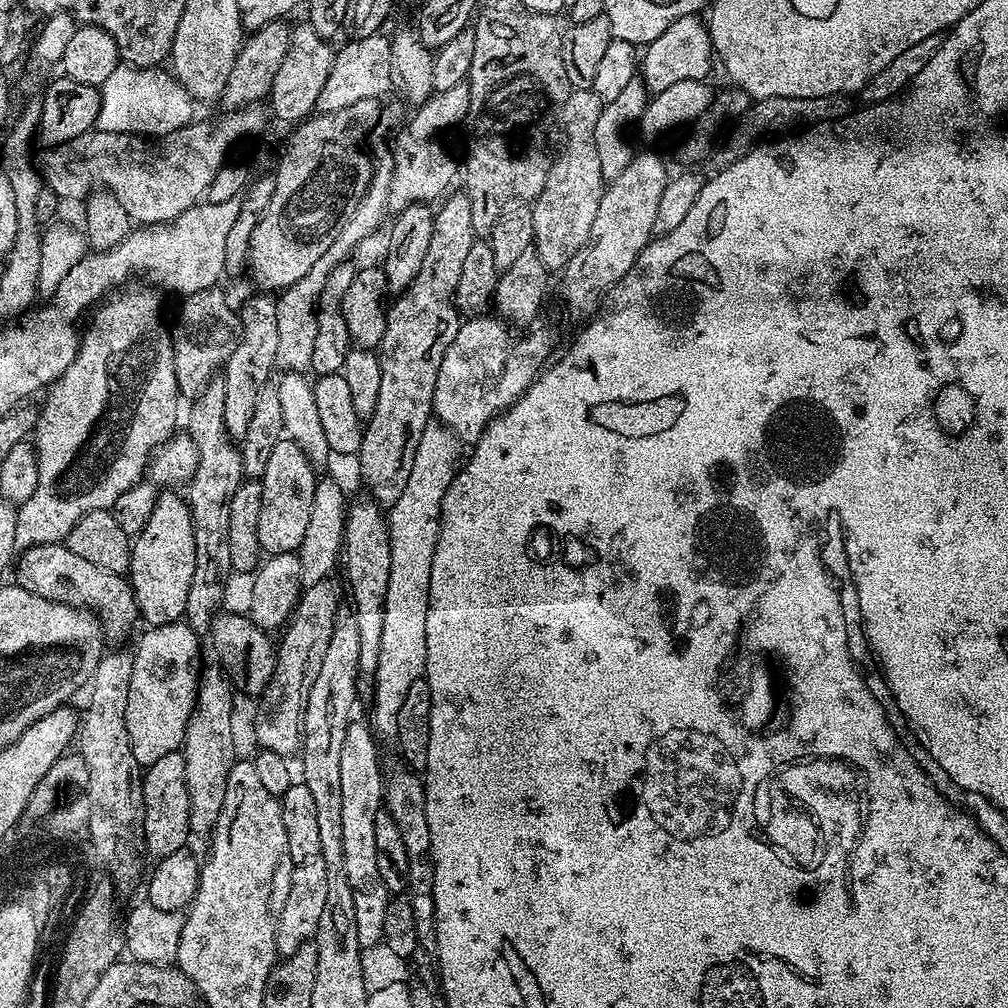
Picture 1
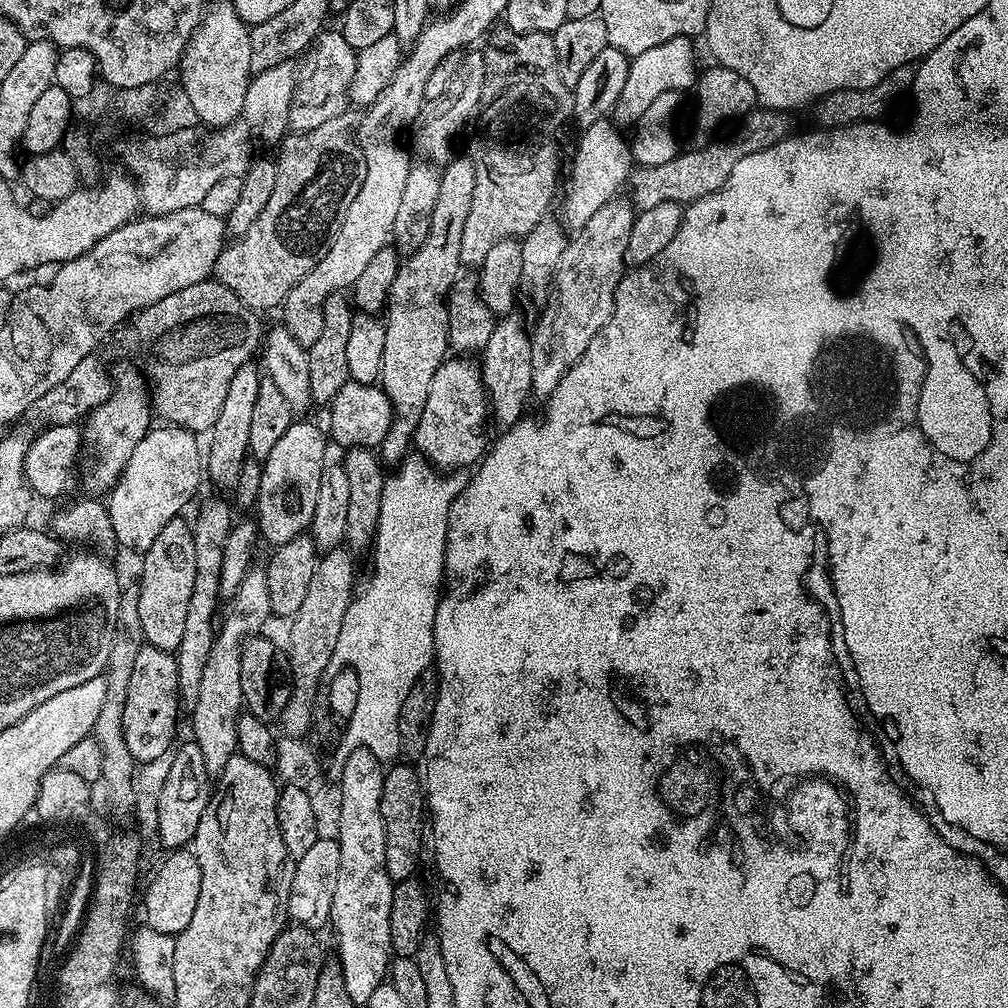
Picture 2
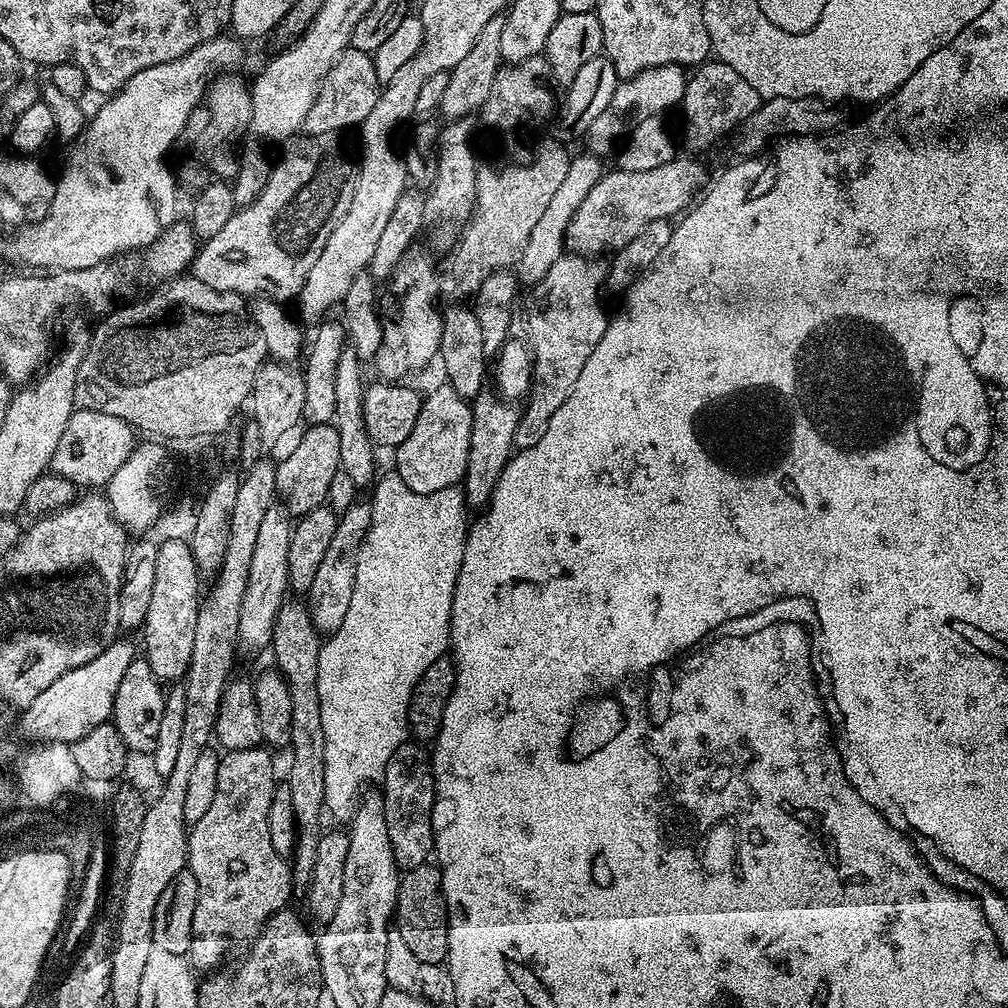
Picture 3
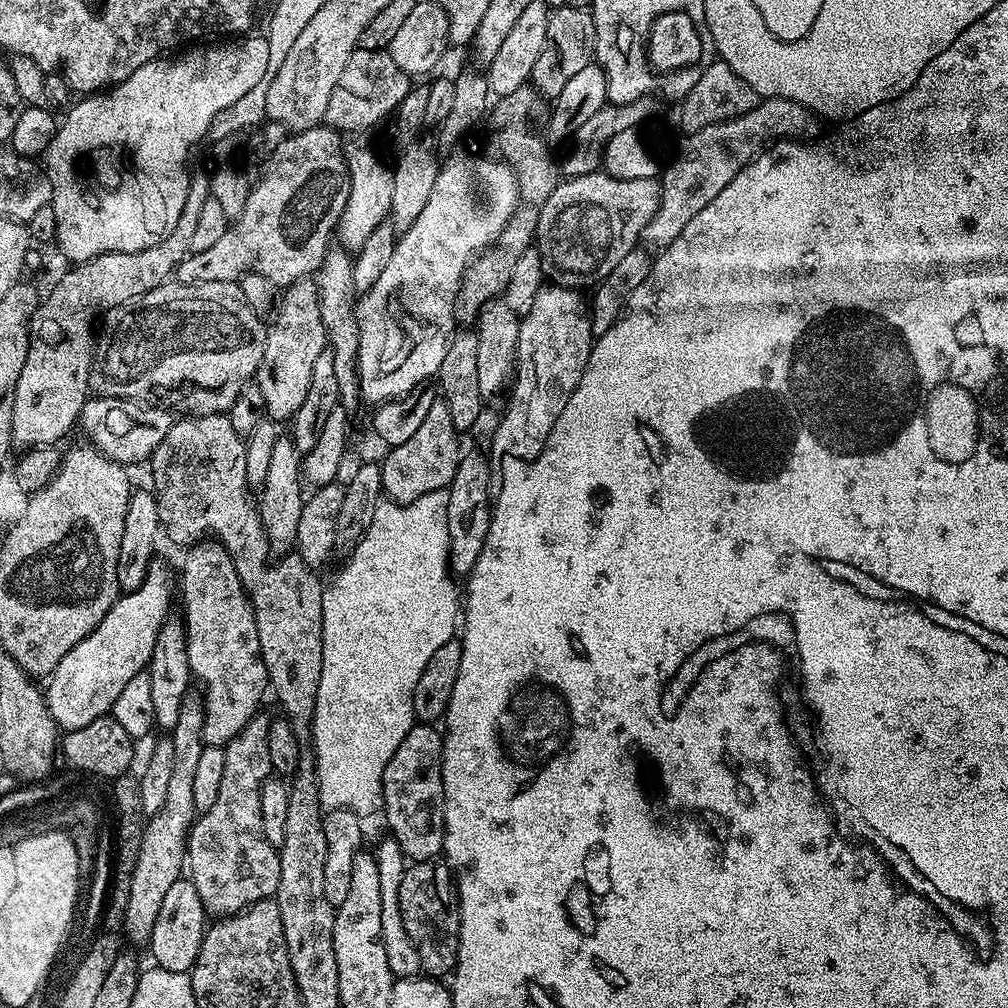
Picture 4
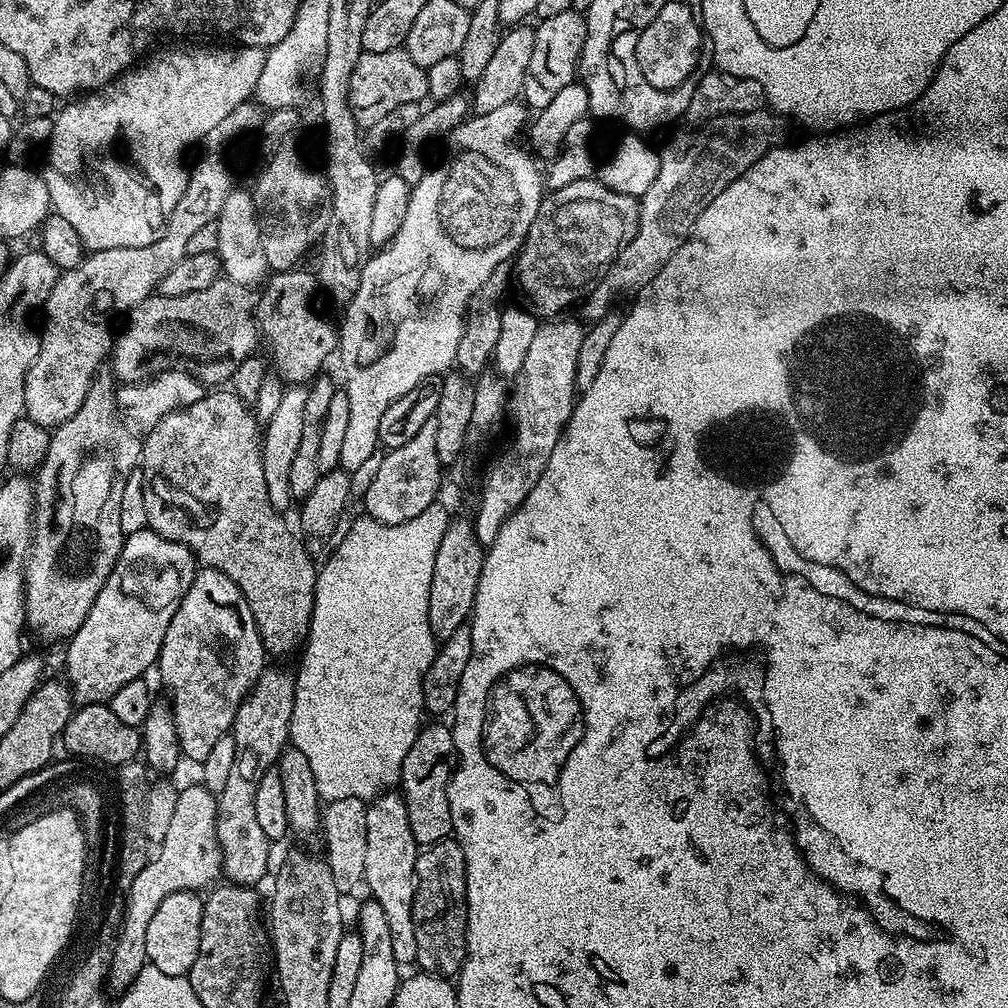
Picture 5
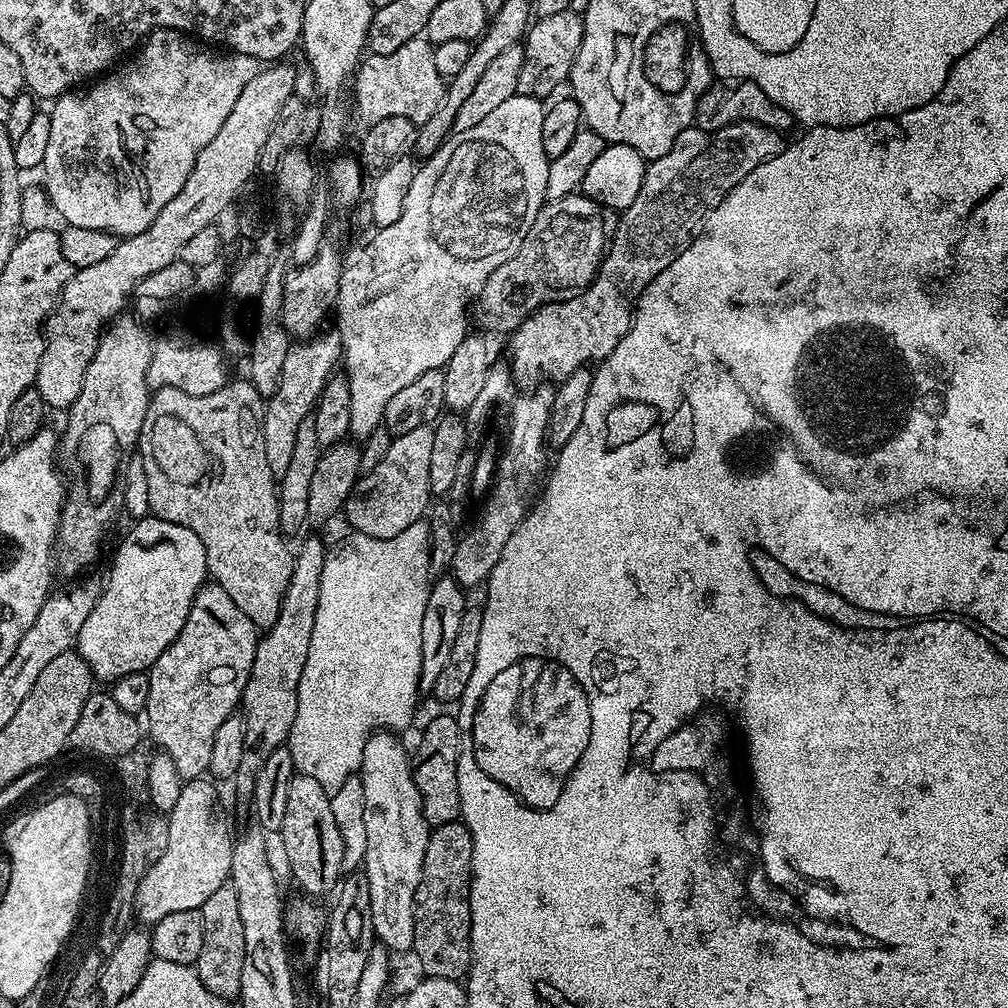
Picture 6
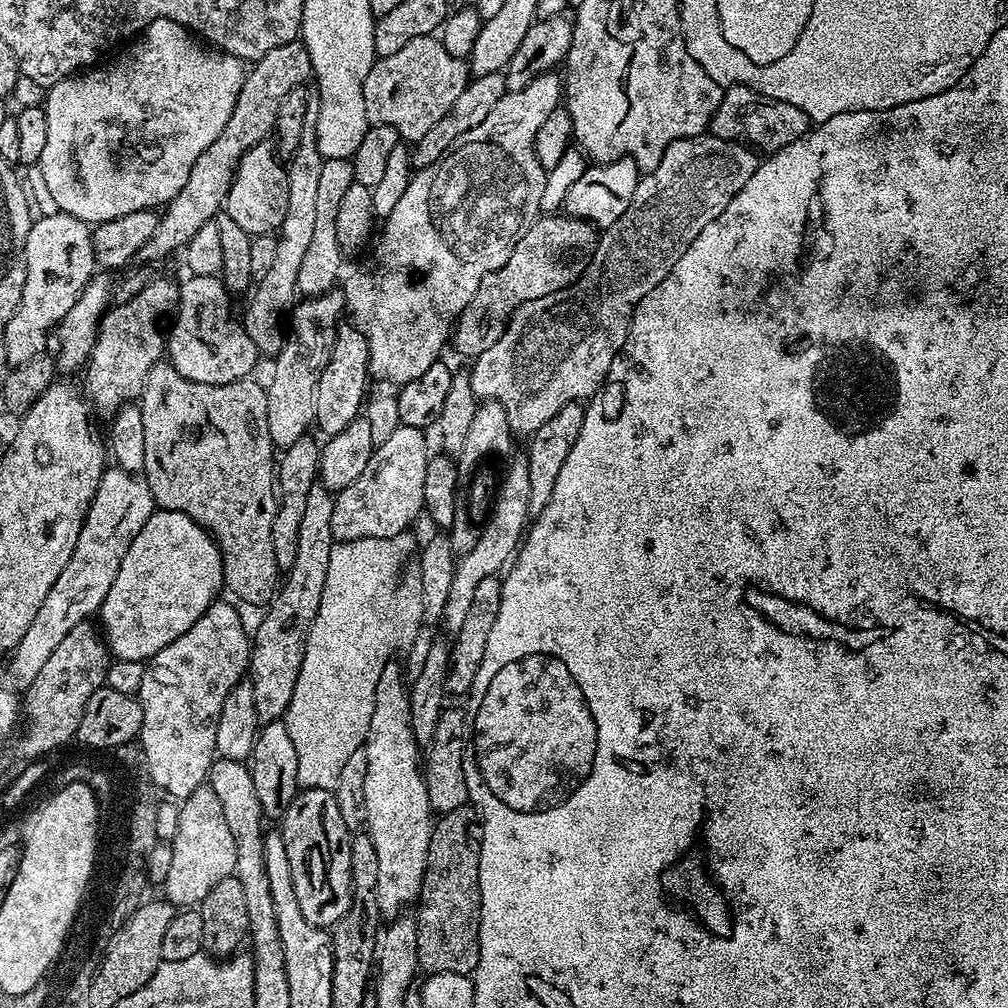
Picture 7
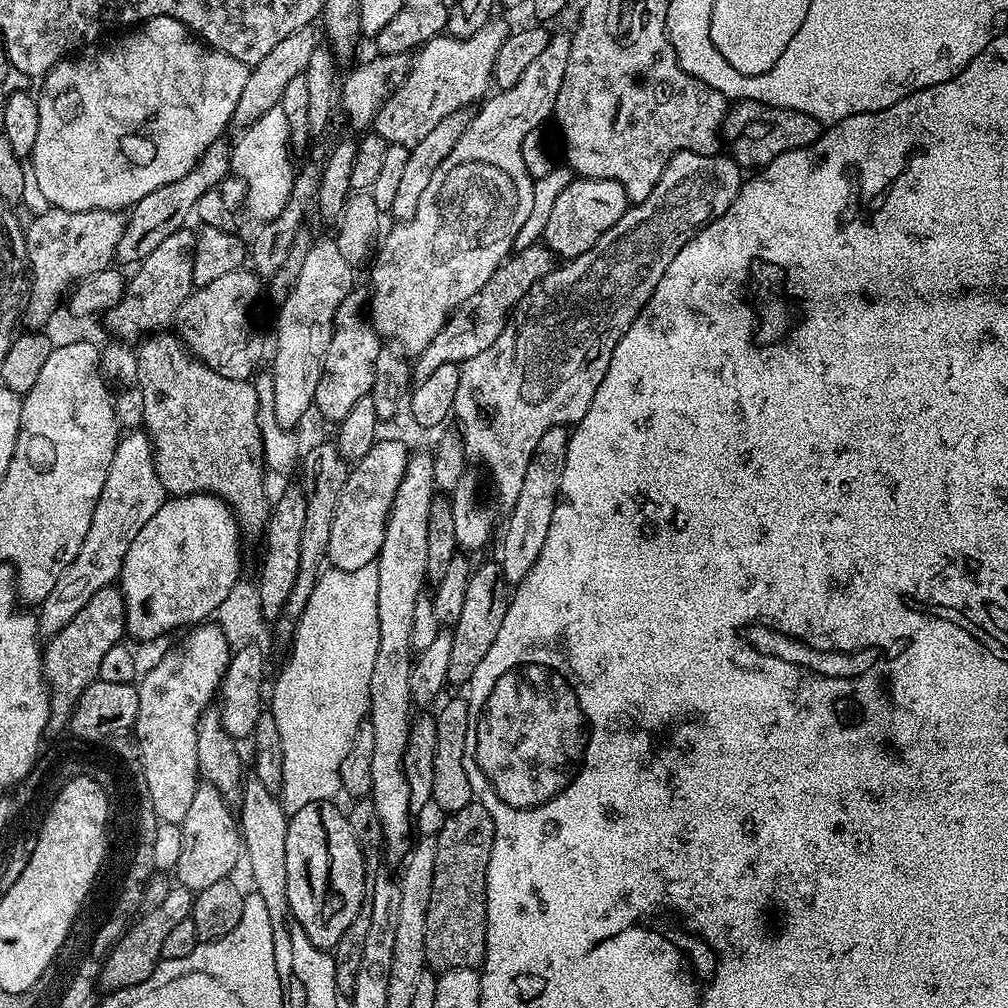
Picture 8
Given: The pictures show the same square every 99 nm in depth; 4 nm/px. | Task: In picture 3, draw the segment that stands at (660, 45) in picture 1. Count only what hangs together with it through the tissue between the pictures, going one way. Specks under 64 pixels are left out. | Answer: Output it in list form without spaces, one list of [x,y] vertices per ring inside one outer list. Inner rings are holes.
[[[678,64],[654,66],[642,70],[636,76],[621,79],[614,90],[614,98],[610,98],[610,106],[590,122],[586,133],[587,151],[591,155],[608,158],[621,147],[622,141],[642,122],[642,118],[660,116],[667,108],[672,108],[684,99],[684,91],[688,85],[685,69]]]

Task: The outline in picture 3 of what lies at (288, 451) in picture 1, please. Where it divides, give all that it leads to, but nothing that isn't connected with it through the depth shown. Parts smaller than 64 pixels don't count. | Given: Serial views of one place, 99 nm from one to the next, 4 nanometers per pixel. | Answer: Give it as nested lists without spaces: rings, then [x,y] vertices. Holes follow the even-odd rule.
[[[335,423],[313,424],[305,427],[300,441],[276,466],[276,494],[285,512],[293,518],[305,516],[310,510],[321,507],[328,499],[330,482],[340,470],[338,458],[338,430]]]

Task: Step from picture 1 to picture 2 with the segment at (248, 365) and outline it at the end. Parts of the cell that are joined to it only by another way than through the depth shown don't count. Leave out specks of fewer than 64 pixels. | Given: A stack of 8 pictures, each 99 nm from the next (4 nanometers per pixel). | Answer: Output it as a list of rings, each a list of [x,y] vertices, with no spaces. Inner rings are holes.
[[[249,362],[241,366],[238,374],[234,374],[226,398],[222,402],[222,411],[210,430],[212,441],[206,444],[206,476],[213,480],[220,488],[235,490],[238,486],[238,474],[242,471],[242,464],[250,456],[250,426],[254,414],[254,405],[258,398],[258,386],[262,379],[262,372],[255,363]]]

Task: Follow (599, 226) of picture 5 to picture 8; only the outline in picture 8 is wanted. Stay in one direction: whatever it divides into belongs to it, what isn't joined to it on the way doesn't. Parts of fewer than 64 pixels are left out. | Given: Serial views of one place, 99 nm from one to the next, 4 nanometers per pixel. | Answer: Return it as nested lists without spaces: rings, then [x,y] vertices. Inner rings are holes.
[[[537,242],[531,244],[529,248],[513,251],[508,259],[498,266],[498,270],[494,270],[494,274],[490,274],[490,278],[486,282],[486,286],[482,286],[482,290],[470,294],[470,298],[466,298],[466,302],[457,306],[456,311],[442,326],[442,330],[438,330],[438,334],[434,334],[430,346],[426,346],[426,350],[415,353],[412,364],[413,381],[419,382],[430,378],[430,374],[434,374],[434,370],[438,370],[438,366],[443,364],[461,365],[464,361],[482,354],[482,350],[490,350],[490,346],[494,346],[494,342],[498,342],[498,334],[502,334],[502,330],[508,324],[508,318],[517,302],[545,274],[552,271],[553,267],[554,257],[543,243]]]

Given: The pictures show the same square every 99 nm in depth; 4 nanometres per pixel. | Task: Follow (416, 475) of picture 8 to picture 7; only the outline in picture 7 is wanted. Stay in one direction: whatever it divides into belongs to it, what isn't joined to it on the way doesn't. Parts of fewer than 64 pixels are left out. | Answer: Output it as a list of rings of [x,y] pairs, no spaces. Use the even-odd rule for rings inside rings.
[[[396,662],[388,663],[378,678],[374,710],[370,714],[368,737],[364,739],[362,750],[366,754],[366,814],[364,824],[370,842],[374,842],[374,851],[378,853],[378,910],[381,917],[395,918],[405,911],[407,904],[417,903],[420,887],[424,881],[424,871],[428,865],[428,847],[434,827],[434,813],[428,805],[427,790],[424,785],[421,765],[417,762],[418,745],[412,733],[410,722],[410,688],[404,684],[404,676]]]

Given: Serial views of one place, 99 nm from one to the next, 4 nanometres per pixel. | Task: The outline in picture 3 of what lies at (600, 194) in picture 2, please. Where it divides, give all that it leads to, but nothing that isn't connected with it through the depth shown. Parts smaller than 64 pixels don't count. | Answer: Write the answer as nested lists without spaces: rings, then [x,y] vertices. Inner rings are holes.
[[[591,154],[583,155],[573,155],[569,159],[566,178],[560,183],[550,206],[546,206],[542,218],[538,218],[534,231],[530,234],[530,239],[527,240],[526,246],[522,250],[520,259],[514,265],[514,275],[521,285],[535,286],[538,282],[542,282],[542,278],[546,278],[550,266],[554,266],[554,262],[558,262],[558,258],[565,255],[564,235],[570,226],[570,218],[574,218],[578,206],[582,206],[582,198],[586,198],[586,194],[590,194],[590,190],[594,190],[594,186],[606,171],[605,161],[601,157]]]

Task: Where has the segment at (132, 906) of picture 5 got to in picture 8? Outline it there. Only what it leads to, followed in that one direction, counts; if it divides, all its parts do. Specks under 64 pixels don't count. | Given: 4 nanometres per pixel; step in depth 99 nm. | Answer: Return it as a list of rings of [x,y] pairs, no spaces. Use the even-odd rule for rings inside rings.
[[[204,782],[197,787],[182,825],[182,854],[174,869],[179,887],[188,888],[193,894],[201,892],[206,886],[214,886],[214,882],[229,879],[236,863],[241,863],[242,833],[233,809],[231,812],[228,808],[229,801],[213,784]]]

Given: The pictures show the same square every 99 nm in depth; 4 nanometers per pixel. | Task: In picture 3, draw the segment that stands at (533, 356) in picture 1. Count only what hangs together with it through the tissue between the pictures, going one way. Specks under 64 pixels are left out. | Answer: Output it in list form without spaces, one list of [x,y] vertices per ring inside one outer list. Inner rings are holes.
[[[441,382],[429,396],[423,397],[418,422],[414,422],[414,430],[410,430],[410,438],[402,442],[394,450],[396,456],[395,475],[410,486],[418,494],[434,494],[438,490],[457,487],[464,479],[466,462],[470,454],[470,430],[472,429],[472,405],[467,399],[459,396],[451,385]]]

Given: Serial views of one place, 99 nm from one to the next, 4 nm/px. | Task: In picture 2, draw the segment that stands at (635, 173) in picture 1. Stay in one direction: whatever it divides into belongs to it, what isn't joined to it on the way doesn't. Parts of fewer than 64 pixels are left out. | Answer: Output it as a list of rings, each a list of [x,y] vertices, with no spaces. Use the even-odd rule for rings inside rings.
[[[617,198],[602,210],[594,213],[594,218],[582,226],[582,230],[569,239],[566,250],[558,262],[558,270],[548,289],[548,300],[539,309],[536,329],[531,329],[532,337],[532,390],[538,397],[552,395],[562,378],[586,354],[586,346],[610,322],[614,310],[616,287],[626,271],[624,255],[626,244],[630,242],[630,230],[634,226],[637,213],[631,203]]]

